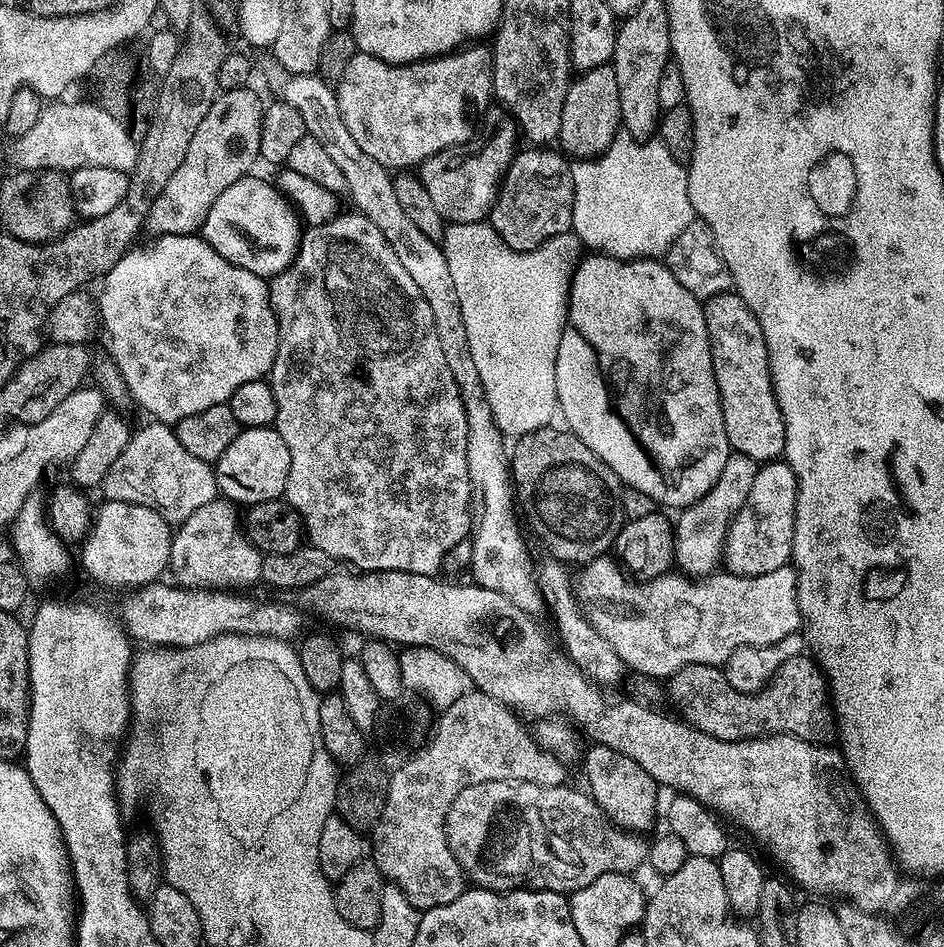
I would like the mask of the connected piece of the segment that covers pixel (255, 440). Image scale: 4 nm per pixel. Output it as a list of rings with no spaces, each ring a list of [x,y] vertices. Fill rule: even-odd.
[[[275,427],[246,428],[237,434],[230,446],[226,446],[226,454],[215,461],[214,467],[216,487],[221,497],[240,506],[279,500],[283,497],[290,470],[290,450],[286,450],[286,442],[282,442]]]

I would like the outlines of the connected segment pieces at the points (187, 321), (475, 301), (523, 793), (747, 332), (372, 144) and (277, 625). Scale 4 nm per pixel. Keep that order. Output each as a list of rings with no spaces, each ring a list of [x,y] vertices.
[[[189,234],[186,236],[161,236],[151,241],[153,244],[148,245],[146,248],[139,248],[139,246],[133,247],[128,251],[126,255],[113,266],[110,271],[103,273],[102,281],[104,285],[100,288],[100,304],[98,300],[98,316],[104,319],[104,324],[108,327],[110,335],[116,339],[116,353],[114,353],[114,359],[121,369],[129,370],[133,368],[134,371],[140,372],[140,404],[149,412],[149,417],[155,418],[157,421],[163,422],[169,426],[175,425],[177,420],[182,418],[190,418],[190,414],[202,414],[202,410],[210,410],[210,406],[218,406],[219,404],[226,404],[229,398],[234,394],[234,390],[238,390],[238,386],[246,386],[246,382],[254,382],[255,380],[263,380],[269,375],[274,366],[274,358],[276,357],[276,351],[278,350],[278,342],[280,341],[280,327],[276,321],[276,312],[272,309],[272,297],[270,295],[270,284],[267,279],[258,274],[250,274],[250,270],[242,270],[242,266],[234,266],[226,258],[222,258],[217,254],[214,249],[205,242],[203,238],[196,234]]]
[[[470,222],[469,224],[449,223],[444,229],[442,247],[446,254],[446,262],[450,266],[450,274],[454,278],[454,290],[458,290],[458,302],[462,306],[462,322],[466,322],[466,339],[470,342],[470,355],[474,357],[474,366],[478,366],[478,378],[482,378],[482,390],[486,396],[486,412],[494,416],[498,430],[506,438],[519,438],[530,434],[539,428],[549,427],[552,420],[558,416],[558,401],[556,398],[556,359],[558,346],[564,333],[564,325],[568,323],[568,291],[572,285],[572,274],[582,259],[582,245],[575,232],[569,230],[542,242],[534,250],[519,252],[506,242],[492,229],[488,222]]]
[[[491,780],[490,782],[478,782],[477,784],[466,786],[466,790],[462,790],[458,794],[458,798],[454,798],[454,802],[444,819],[444,833],[448,839],[448,845],[454,854],[454,858],[459,862],[460,869],[464,871],[465,877],[473,885],[487,888],[490,892],[531,890],[533,892],[546,891],[571,894],[582,890],[586,886],[590,886],[590,882],[594,882],[594,878],[602,878],[602,874],[610,874],[611,872],[635,873],[635,868],[640,863],[643,865],[648,858],[648,844],[645,837],[616,827],[611,820],[605,817],[603,810],[601,810],[587,791],[579,792],[576,788],[568,787],[550,784],[531,784],[525,780]]]
[[[732,290],[718,292],[715,296],[707,297],[703,301],[702,307],[704,309],[704,325],[709,336],[714,378],[722,406],[722,422],[726,430],[729,449],[734,452],[742,452],[757,462],[772,462],[783,457],[786,452],[784,419],[772,389],[772,371],[768,365],[766,338],[762,334],[762,326],[758,326],[758,318],[754,318],[746,301]]]
[[[464,46],[459,50],[447,53],[443,56],[434,56],[417,60],[415,64],[387,64],[385,60],[374,58],[370,54],[357,51],[354,58],[350,58],[350,62],[346,66],[346,70],[338,83],[335,85],[336,97],[338,98],[338,110],[342,114],[342,122],[346,122],[346,130],[350,130],[350,134],[354,137],[354,142],[358,142],[358,146],[362,146],[362,150],[366,150],[366,154],[370,154],[370,158],[374,158],[378,162],[382,162],[382,166],[389,170],[412,170],[417,166],[429,160],[434,154],[438,154],[447,148],[453,148],[459,144],[464,144],[467,140],[473,139],[472,123],[479,121],[484,113],[490,107],[490,101],[493,99],[492,90],[492,53],[487,47],[476,48],[480,46]]]
[[[164,583],[137,587],[136,596],[130,597],[120,608],[118,620],[124,631],[133,641],[141,640],[144,646],[189,648],[223,634],[288,638],[296,624],[294,613],[248,596],[231,596],[228,590],[201,590]]]

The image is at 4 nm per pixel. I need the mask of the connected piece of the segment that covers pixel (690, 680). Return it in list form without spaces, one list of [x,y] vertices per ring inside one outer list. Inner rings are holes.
[[[808,654],[782,662],[759,692],[734,690],[734,686],[726,682],[723,671],[711,664],[688,664],[667,677],[666,684],[668,700],[676,707],[675,715],[691,728],[719,740],[750,740],[758,736],[787,734],[820,742],[825,739],[824,727],[830,724],[826,715],[824,673]]]

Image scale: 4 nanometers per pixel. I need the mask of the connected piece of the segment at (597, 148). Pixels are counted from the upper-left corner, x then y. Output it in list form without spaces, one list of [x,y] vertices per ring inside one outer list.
[[[611,63],[581,72],[569,83],[566,102],[562,102],[562,122],[558,144],[569,157],[595,158],[613,147],[616,131],[621,131],[618,83]]]

